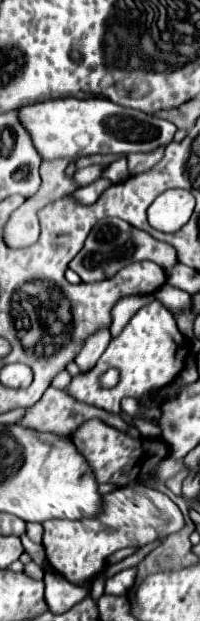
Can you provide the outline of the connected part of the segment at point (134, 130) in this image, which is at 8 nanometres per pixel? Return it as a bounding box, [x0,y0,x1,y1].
[17,97,177,161]

